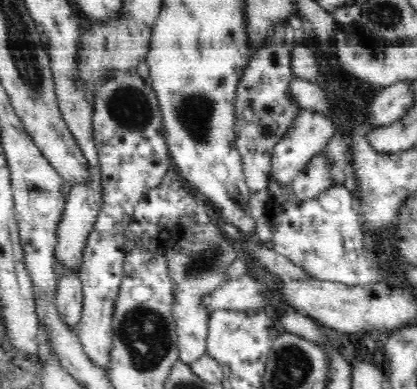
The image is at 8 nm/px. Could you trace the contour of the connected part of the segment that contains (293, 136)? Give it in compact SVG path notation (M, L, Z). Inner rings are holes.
M300 109L286 135L276 143L271 157L271 179L280 187L290 185L314 155L320 155L335 134L332 120L312 110Z

